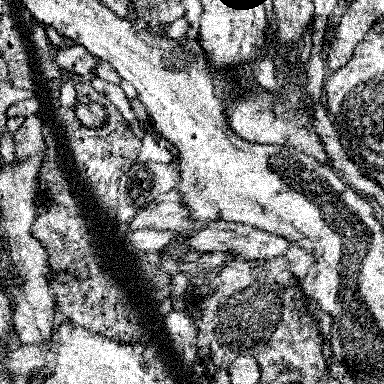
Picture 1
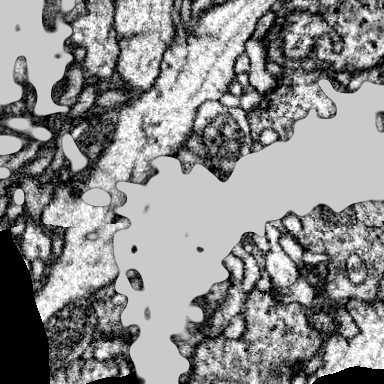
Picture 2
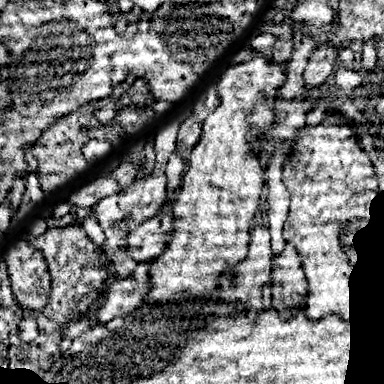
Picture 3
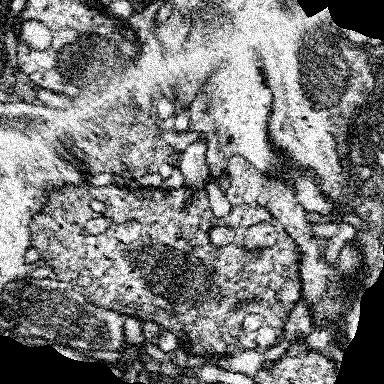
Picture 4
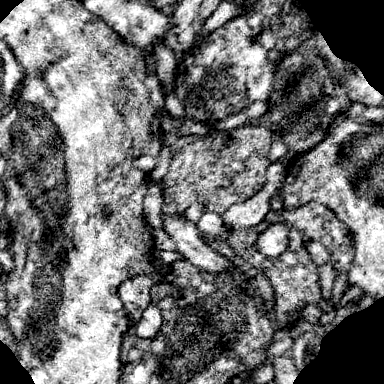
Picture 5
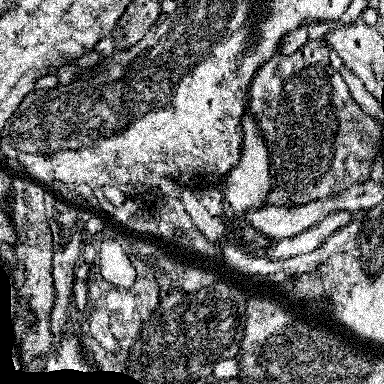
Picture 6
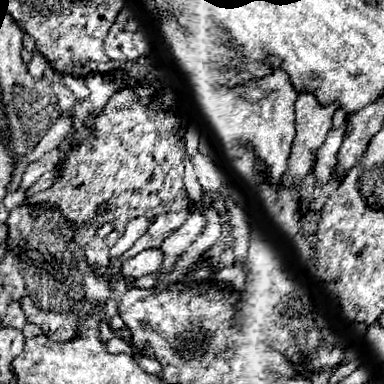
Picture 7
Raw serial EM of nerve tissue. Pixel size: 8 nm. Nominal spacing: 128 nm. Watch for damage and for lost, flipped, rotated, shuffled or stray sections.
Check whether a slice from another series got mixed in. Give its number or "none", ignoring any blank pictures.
none

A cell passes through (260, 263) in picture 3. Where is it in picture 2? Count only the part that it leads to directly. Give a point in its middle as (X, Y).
(96, 31)

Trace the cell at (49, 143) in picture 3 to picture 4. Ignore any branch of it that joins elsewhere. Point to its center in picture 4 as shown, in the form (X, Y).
(169, 269)

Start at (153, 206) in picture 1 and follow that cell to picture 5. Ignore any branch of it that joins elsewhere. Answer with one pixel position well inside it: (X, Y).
(189, 243)

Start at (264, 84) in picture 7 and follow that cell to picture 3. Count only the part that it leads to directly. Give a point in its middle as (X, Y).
(222, 182)

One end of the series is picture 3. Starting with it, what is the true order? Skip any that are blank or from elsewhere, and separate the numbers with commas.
3, 7, 2, 1, 4, 5, 6

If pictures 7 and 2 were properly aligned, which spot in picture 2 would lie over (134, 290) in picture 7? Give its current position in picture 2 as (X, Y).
(327, 288)

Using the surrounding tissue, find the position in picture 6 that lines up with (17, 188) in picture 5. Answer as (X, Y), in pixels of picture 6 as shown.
(66, 84)

